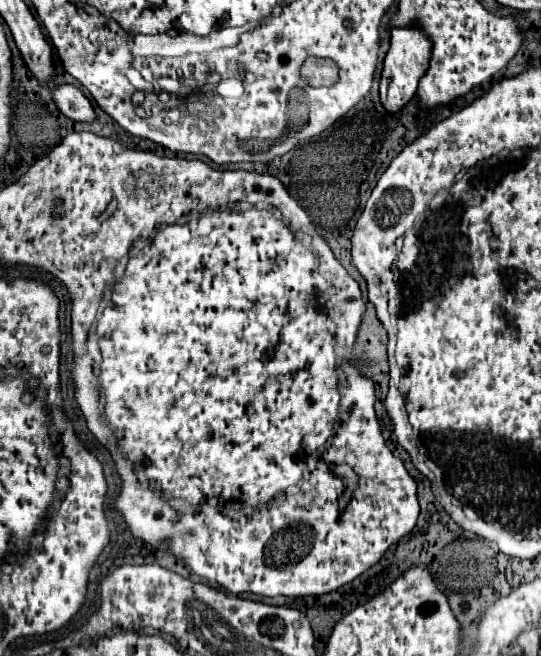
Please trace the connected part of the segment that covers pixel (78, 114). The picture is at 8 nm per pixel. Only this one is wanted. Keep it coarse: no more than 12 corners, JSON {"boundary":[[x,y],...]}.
{"boundary":[[71,84],[53,88],[57,108],[75,122],[97,114],[83,92]]}

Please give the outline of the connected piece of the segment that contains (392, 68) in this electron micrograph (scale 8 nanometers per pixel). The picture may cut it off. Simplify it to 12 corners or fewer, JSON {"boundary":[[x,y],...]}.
{"boundary":[[395,28],[379,84],[397,114],[429,66],[421,30]]}

